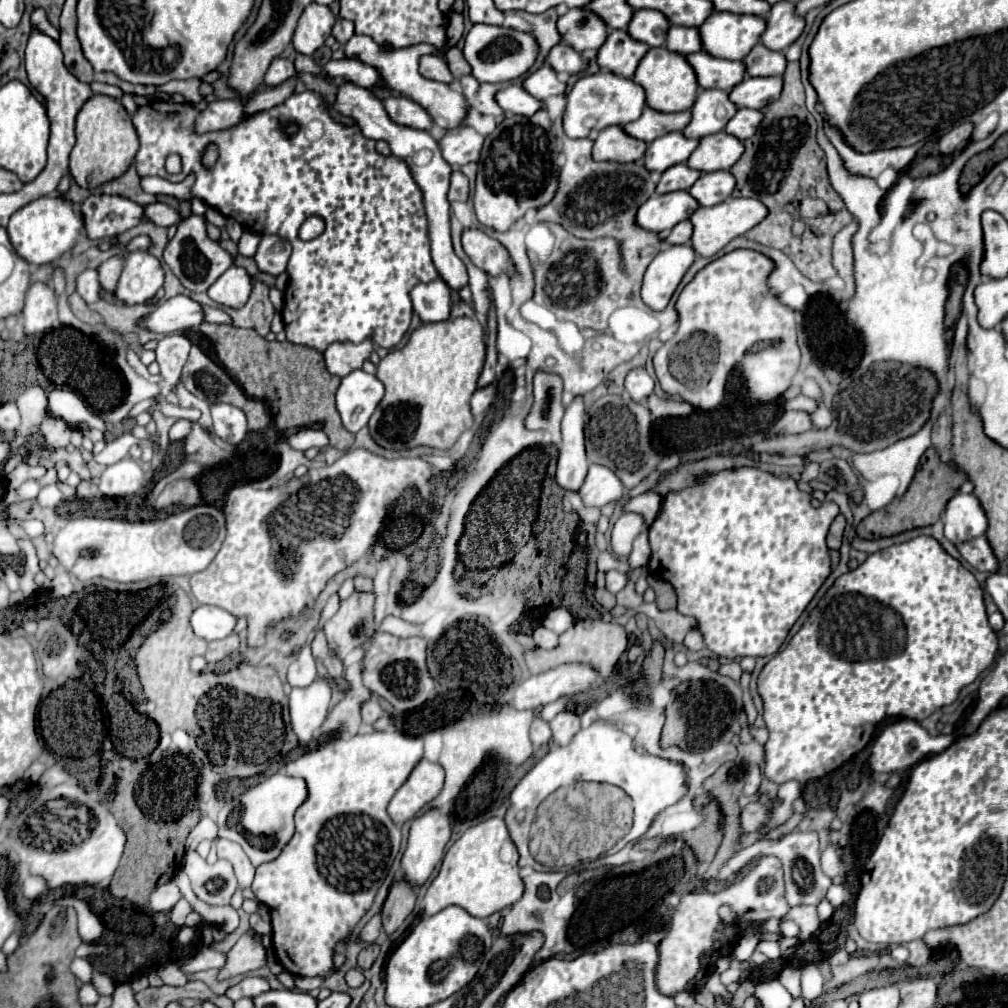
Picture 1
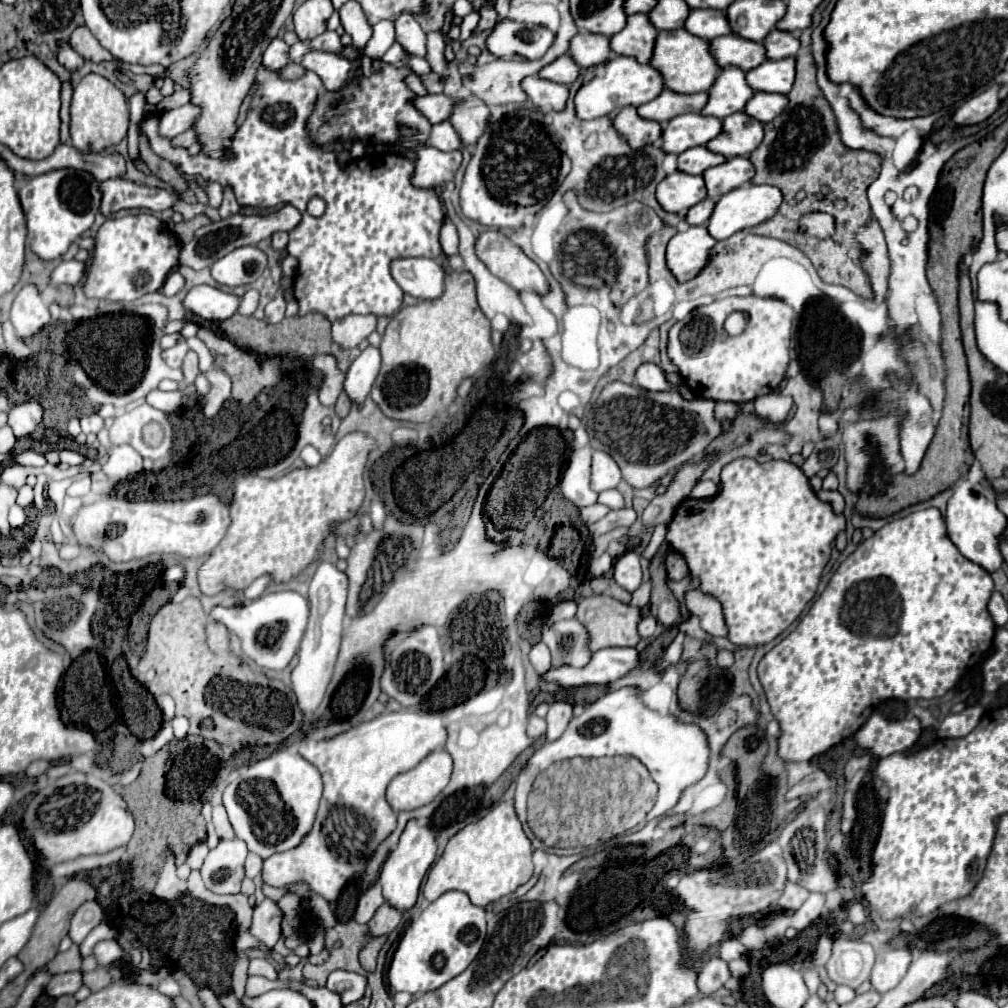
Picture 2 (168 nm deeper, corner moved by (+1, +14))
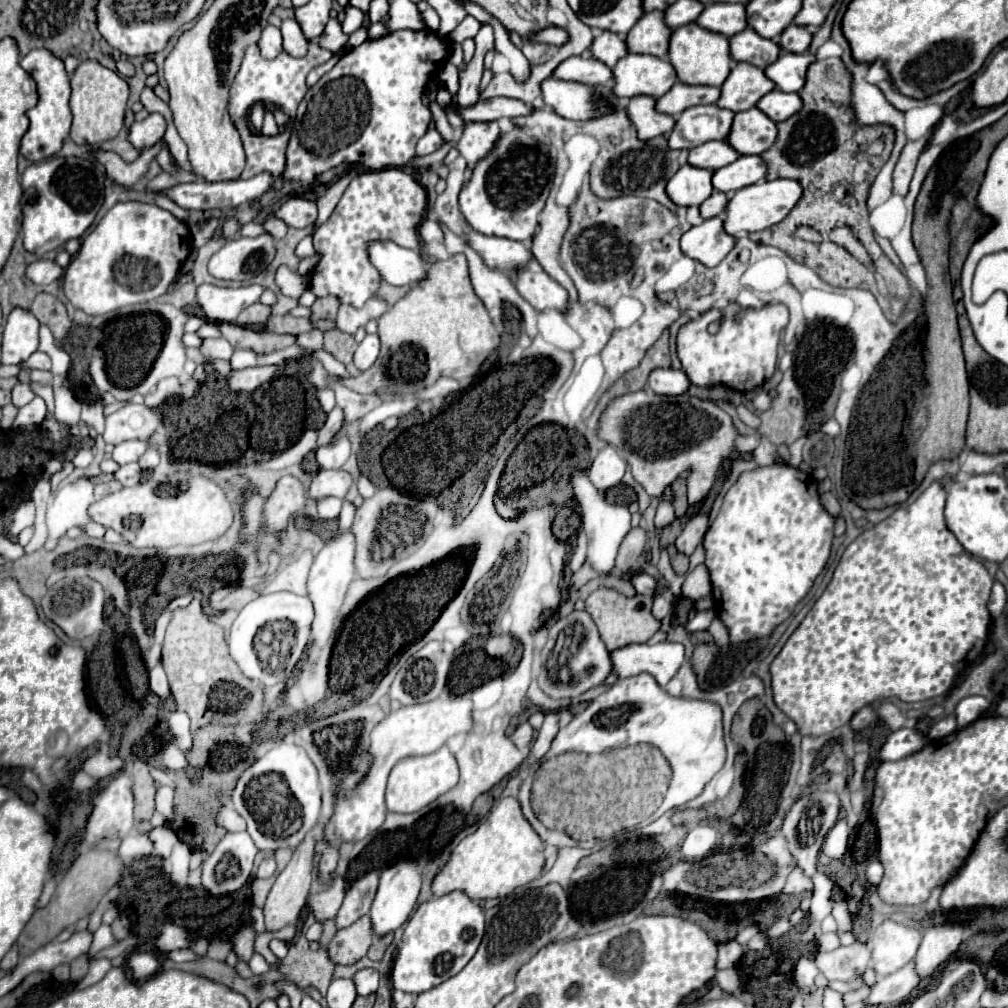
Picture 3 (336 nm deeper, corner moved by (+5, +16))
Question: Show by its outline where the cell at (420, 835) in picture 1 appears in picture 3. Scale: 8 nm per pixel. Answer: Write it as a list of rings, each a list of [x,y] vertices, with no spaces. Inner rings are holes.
[[[415,860],[397,862],[395,866],[383,870],[377,896],[375,896],[375,900],[371,904],[371,910],[369,910],[371,926],[373,926],[373,932],[375,932],[377,938],[381,938],[381,936],[385,936],[389,932],[395,932],[401,924],[407,922],[407,918],[411,916],[411,912],[415,908],[419,888],[421,888],[421,874],[419,874],[419,868],[417,868]]]

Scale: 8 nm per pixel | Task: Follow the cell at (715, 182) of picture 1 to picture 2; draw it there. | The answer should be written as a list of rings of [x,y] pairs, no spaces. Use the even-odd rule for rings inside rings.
[[[745,156],[729,158],[727,162],[717,164],[703,172],[707,194],[715,200],[733,188],[747,184],[751,176],[753,176],[753,166],[749,166],[749,160]]]

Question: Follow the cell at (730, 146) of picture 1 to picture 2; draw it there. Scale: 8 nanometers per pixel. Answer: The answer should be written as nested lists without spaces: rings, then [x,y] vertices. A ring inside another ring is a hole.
[[[737,112],[721,120],[721,132],[707,144],[707,148],[725,158],[747,156],[761,142],[763,124]]]

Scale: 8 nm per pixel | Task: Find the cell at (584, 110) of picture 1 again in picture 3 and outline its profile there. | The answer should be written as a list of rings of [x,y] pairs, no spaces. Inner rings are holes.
[[[627,54],[621,58],[613,68],[613,78],[613,94],[619,98],[633,98],[641,94],[661,98],[679,80],[675,68],[667,60],[637,54]]]

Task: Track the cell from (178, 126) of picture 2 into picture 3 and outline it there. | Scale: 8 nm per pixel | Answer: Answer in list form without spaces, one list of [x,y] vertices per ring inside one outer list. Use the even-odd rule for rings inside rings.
[[[149,114],[145,120],[131,124],[131,128],[127,130],[127,140],[137,150],[143,150],[159,142],[163,134],[165,134],[165,118],[161,114]]]

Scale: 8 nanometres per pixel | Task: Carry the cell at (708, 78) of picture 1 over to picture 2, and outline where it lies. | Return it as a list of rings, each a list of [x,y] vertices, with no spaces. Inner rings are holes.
[[[733,34],[711,40],[709,48],[715,64],[721,70],[737,66],[747,72],[765,60],[765,48],[761,46],[761,42],[749,42]]]

